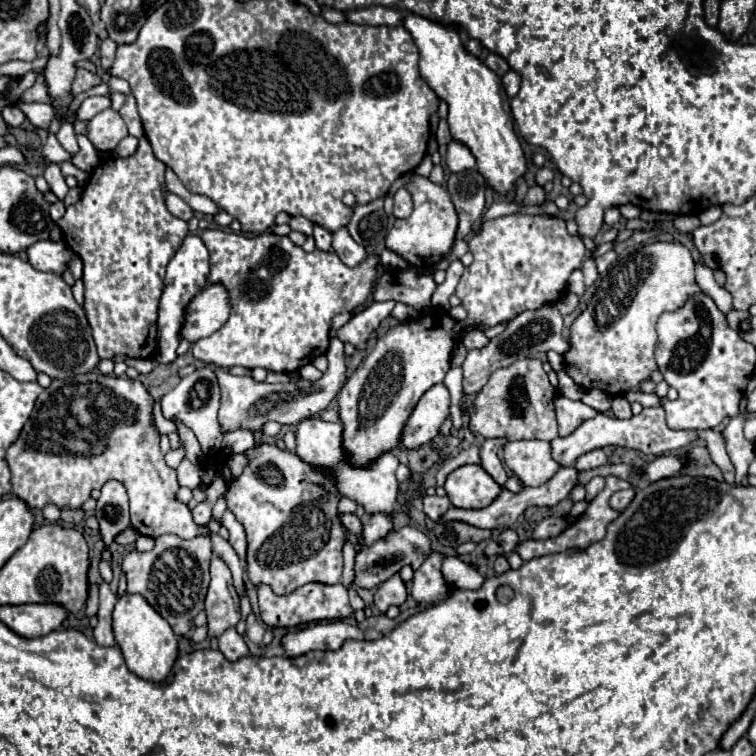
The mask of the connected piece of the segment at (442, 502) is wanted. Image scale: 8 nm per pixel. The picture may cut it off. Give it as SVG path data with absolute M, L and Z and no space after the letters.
M425 496L423 498L423 510L425 510L425 514L433 520L433 522L437 522L447 510L451 508L451 502L449 502L449 498L447 496Z

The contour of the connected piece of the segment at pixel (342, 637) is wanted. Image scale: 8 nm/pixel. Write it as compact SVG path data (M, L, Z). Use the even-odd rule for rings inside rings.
M343 620L311 624L301 628L299 632L289 632L283 638L283 648L287 656L303 656L311 650L339 650L341 644L349 638L363 640L365 632L359 626L351 626Z

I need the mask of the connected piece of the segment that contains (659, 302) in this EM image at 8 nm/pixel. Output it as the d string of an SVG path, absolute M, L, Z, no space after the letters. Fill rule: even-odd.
M653 242L635 250L627 258L619 260L603 278L591 302L571 326L571 338L569 338L571 350L565 354L567 374L581 388L585 390L599 388L609 396L619 396L629 390L639 390L639 384L643 380L649 380L651 372L657 370L653 358L653 350L657 344L657 332L655 332L657 318L663 312L683 306L685 300L691 298L695 292L699 292L699 286L695 282L695 260L689 248L685 248L679 242Z

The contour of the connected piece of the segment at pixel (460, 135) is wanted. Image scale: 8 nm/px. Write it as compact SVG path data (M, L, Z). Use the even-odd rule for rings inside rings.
M415 12L403 14L403 26L419 48L419 74L435 90L435 94L449 104L449 128L451 136L467 144L477 158L477 168L483 172L487 184L499 194L515 190L519 176L525 176L525 156L519 146L509 98L501 86L501 78L495 76L479 58L467 52L461 42L457 26L445 26L437 20L429 20Z

